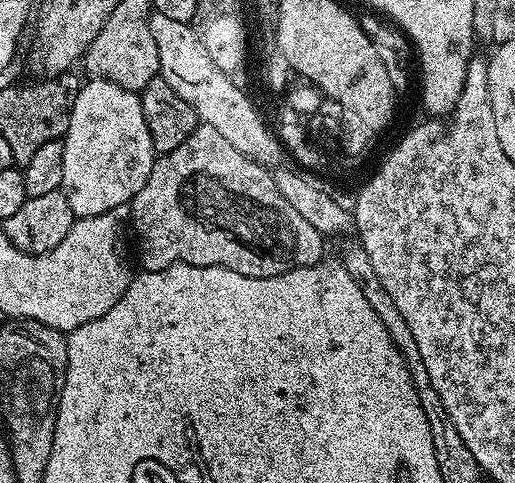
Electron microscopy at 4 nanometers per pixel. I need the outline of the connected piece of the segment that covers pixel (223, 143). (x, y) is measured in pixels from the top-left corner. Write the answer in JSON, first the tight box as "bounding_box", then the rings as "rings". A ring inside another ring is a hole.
{"bounding_box":[130,124,325,278],"rings":[[[203,124],[197,125],[196,130],[190,132],[190,136],[186,136],[186,140],[182,140],[182,144],[178,144],[178,148],[174,148],[174,152],[166,152],[157,157],[146,184],[142,184],[142,188],[132,197],[130,230],[131,233],[136,233],[136,242],[140,245],[141,267],[144,270],[164,270],[168,266],[173,266],[175,262],[185,262],[191,266],[230,268],[230,272],[242,272],[242,276],[251,278],[269,278],[270,276],[282,276],[294,268],[313,266],[315,262],[321,261],[325,257],[325,235],[320,234],[318,228],[314,228],[314,224],[310,224],[310,220],[303,218],[294,209],[294,204],[290,204],[290,200],[282,197],[282,192],[278,192],[278,184],[274,184],[272,176],[273,171],[269,167],[261,166],[253,158],[242,156],[242,152],[238,152],[238,148],[233,148],[215,128]]]}

